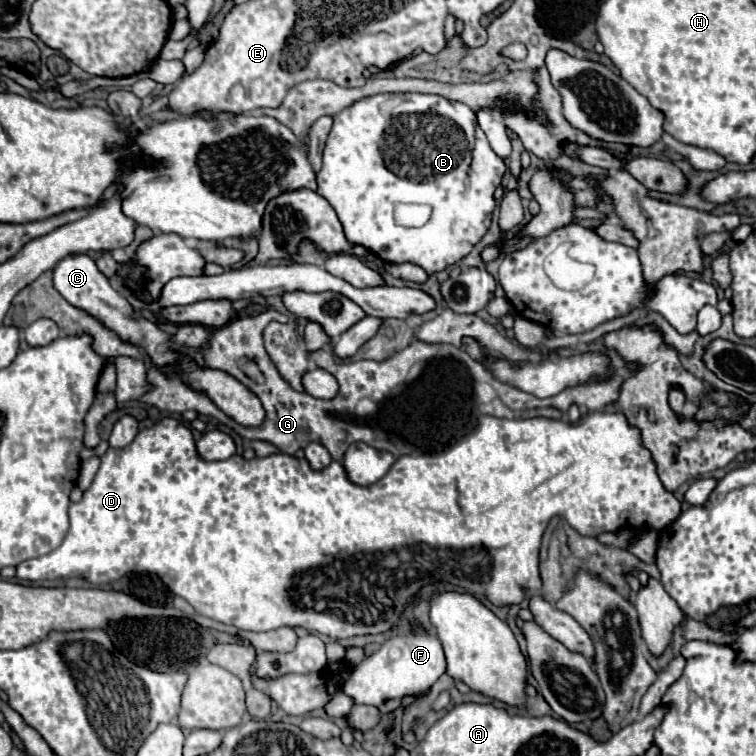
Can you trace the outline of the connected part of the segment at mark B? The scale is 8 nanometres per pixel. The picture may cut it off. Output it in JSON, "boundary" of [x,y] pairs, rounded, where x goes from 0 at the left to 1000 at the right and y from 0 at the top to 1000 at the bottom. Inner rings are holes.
{"boundary":[[[496,124],[496,127],[480,130],[480,132],[459,140],[456,146],[451,146],[448,151],[440,153],[440,169],[433,180],[433,190],[430,190],[430,198],[427,198],[427,222],[419,230],[419,243],[422,243],[419,254],[446,280],[446,288],[454,296],[456,312],[462,315],[464,323],[483,325],[488,333],[493,333],[496,339],[501,339],[504,344],[509,344],[515,349],[544,347],[544,349],[557,352],[567,362],[575,362],[575,360],[589,357],[591,352],[607,347],[610,341],[615,341],[626,331],[626,325],[642,312],[642,307],[647,304],[647,296],[649,296],[649,283],[655,278],[652,254],[663,243],[663,235],[665,235],[668,225],[671,225],[668,214],[649,198],[639,172],[631,167],[628,148],[620,140],[615,140],[610,135],[597,135],[586,127],[573,127],[573,124]],[[522,270],[562,270],[562,272],[570,272],[573,275],[573,288],[562,302],[525,302],[522,291],[520,291],[520,272]]]}

